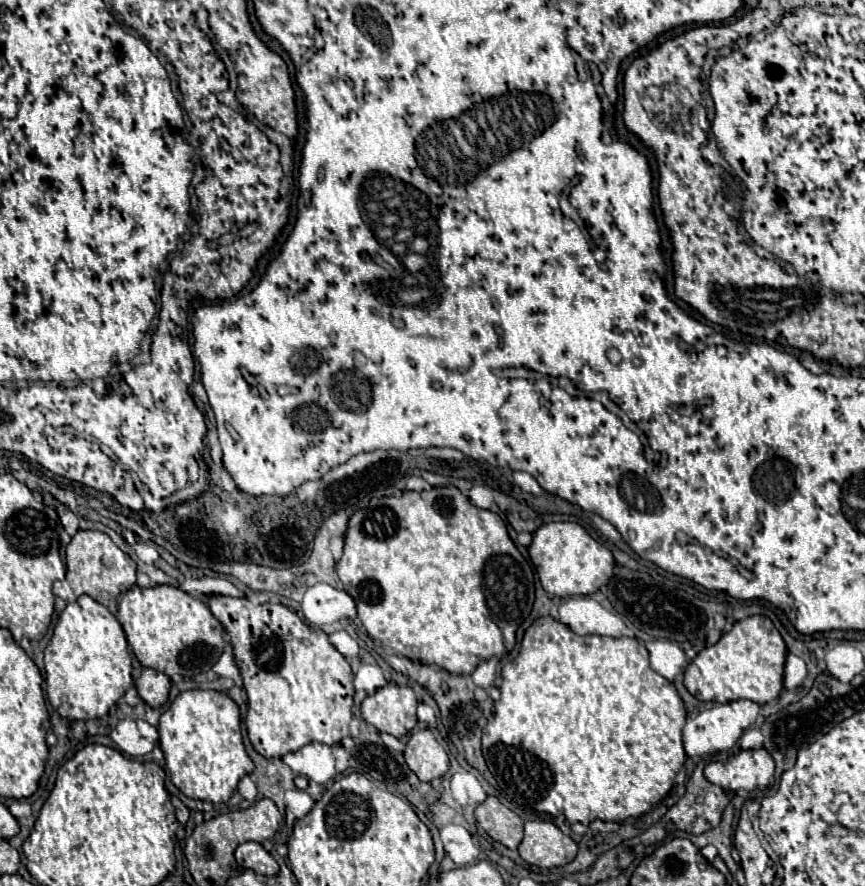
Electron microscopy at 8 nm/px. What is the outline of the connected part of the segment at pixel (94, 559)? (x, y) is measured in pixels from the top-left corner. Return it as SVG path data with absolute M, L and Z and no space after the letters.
M79 530L66 547L65 562L65 580L53 583L53 593L67 602L74 602L79 596L87 594L107 606L111 600L117 600L125 590L135 586L135 562L123 554L107 534L99 530Z

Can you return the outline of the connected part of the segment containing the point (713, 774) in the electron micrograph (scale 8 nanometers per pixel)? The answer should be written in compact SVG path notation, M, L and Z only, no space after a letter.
M739 750L725 762L709 762L705 778L723 790L765 790L773 782L775 762L767 750Z

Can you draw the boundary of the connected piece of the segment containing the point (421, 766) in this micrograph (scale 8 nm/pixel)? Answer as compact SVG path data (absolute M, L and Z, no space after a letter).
M417 730L409 736L407 748L403 752L407 766L423 782L441 778L449 770L449 756L443 746L435 740L431 730Z

